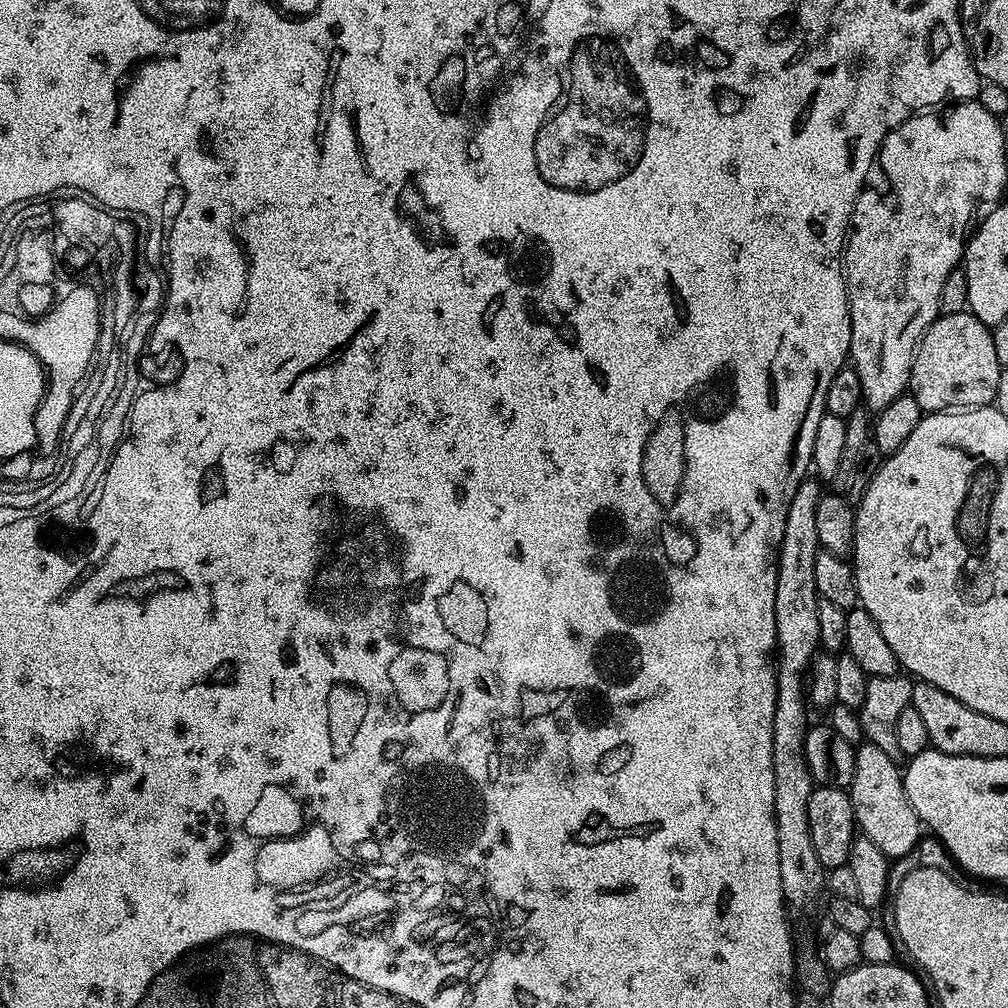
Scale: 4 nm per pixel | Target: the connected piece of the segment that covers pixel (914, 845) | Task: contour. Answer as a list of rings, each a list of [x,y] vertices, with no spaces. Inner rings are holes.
[[[863,743],[856,748],[854,762],[854,778],[850,789],[856,827],[882,854],[889,858],[904,856],[907,852],[915,853],[922,839],[920,815],[910,806],[908,795],[904,789],[902,768],[897,761],[890,758],[878,746]]]

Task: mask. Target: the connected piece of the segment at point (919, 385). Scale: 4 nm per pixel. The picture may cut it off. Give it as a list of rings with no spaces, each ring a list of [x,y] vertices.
[[[967,310],[958,314],[941,314],[925,330],[916,348],[908,387],[924,414],[982,408],[996,399],[1001,367],[989,325]]]

